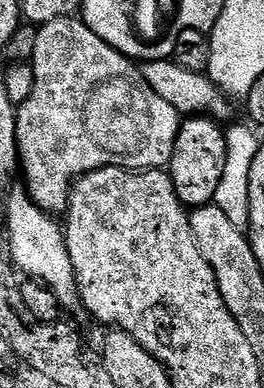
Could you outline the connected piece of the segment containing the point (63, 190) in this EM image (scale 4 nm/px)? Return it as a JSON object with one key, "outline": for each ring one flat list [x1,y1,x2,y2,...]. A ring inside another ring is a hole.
{"outline":[[62,16,41,25,32,65,35,85,28,100,18,105,18,155,21,175,26,175,25,191,38,207,51,214,65,213,75,180,101,168,145,170,169,165,180,127,179,112,148,86,135,61,108,46,85,20]]}

